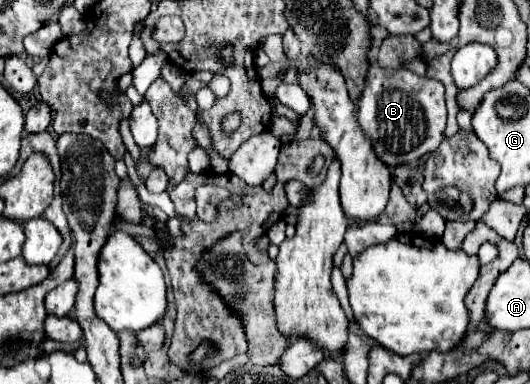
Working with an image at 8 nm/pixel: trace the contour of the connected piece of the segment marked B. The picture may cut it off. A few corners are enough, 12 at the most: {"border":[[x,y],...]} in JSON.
{"border":[[371,67],[357,121],[389,167],[445,139],[445,87]]}

